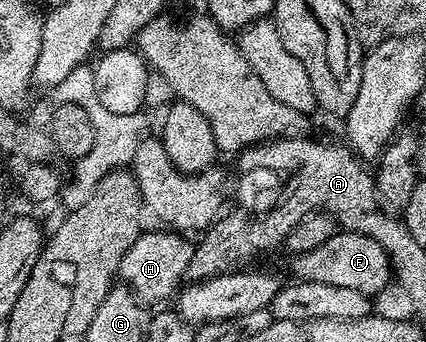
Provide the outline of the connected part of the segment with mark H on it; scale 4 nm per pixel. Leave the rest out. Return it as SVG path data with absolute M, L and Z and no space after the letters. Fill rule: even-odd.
M167 228L145 230L136 238L135 244L127 250L127 255L120 261L118 275L133 291L138 301L151 306L170 298L178 291L180 281L184 279L185 268L193 254L194 243L189 242L182 233Z

